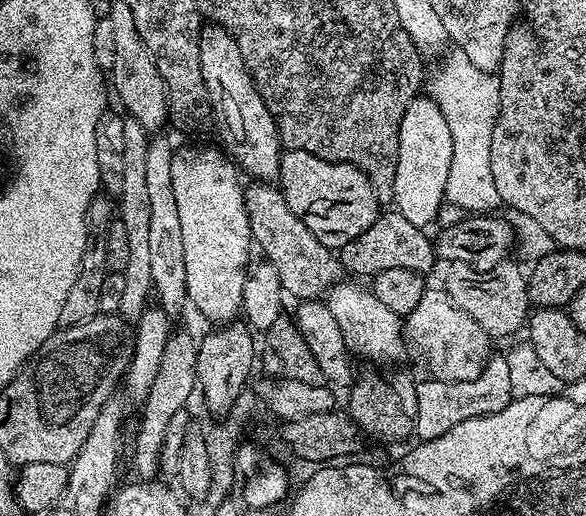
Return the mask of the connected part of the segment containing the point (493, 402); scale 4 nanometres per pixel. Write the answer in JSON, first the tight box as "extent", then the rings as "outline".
{"extent":[413,353,515,440],"outline":[[[494,353],[486,361],[486,368],[472,381],[444,383],[441,381],[419,382],[413,398],[414,430],[419,440],[444,437],[448,429],[456,429],[460,421],[500,413],[515,398],[512,380],[508,374],[505,354]]]}

